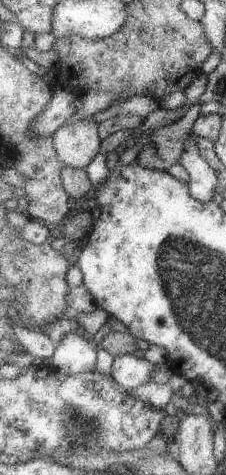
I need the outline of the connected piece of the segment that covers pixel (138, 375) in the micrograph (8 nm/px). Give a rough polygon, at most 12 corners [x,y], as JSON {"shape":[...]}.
{"shape":[[134,354],[115,358],[112,377],[127,389],[151,382],[159,365]]}

